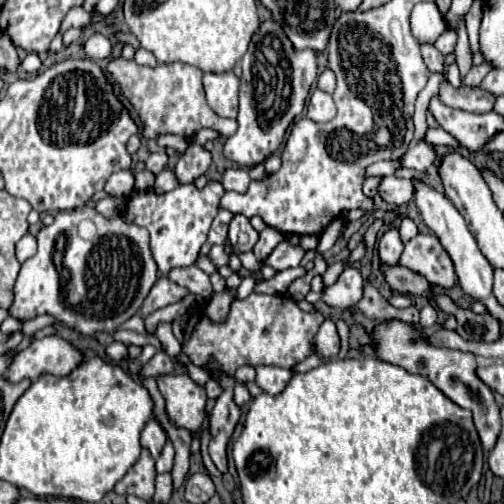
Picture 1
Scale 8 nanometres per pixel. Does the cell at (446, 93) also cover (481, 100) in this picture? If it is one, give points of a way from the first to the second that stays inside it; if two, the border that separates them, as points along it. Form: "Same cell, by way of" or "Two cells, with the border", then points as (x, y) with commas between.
Same cell, by way of (480, 103)

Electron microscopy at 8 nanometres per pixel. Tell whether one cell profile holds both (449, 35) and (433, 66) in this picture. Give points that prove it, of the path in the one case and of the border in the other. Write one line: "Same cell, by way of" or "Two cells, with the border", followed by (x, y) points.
Two cells, with the border (433, 44), (445, 57)

